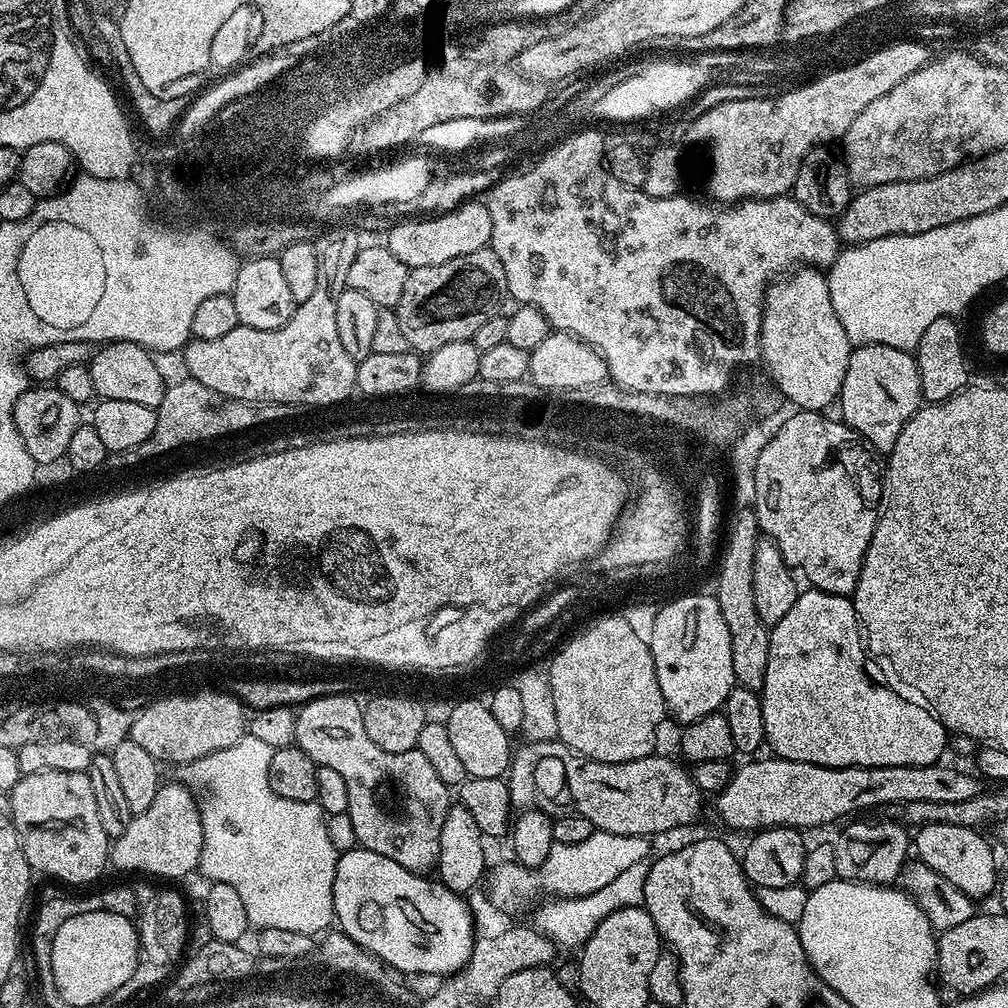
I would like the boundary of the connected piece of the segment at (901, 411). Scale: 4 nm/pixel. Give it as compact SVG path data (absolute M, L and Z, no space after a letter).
M881 344L853 347L850 362L846 366L846 378L842 378L840 387L838 416L854 429L869 449L877 448L881 454L892 452L894 442L898 442L898 434L902 434L906 422L910 422L912 415L924 403L922 378L918 374L916 357L911 351Z

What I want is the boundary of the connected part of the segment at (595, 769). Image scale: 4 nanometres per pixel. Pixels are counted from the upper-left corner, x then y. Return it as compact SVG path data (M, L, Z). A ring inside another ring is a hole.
M559 739L528 742L524 746L515 749L506 773L513 809L538 808L553 818L573 812L590 818L593 829L601 832L652 838L655 832L668 832L671 828L684 828L694 823L704 808L705 793L698 790L689 769L683 763L675 764L661 754L638 758L634 762L607 764L580 756L560 743Z

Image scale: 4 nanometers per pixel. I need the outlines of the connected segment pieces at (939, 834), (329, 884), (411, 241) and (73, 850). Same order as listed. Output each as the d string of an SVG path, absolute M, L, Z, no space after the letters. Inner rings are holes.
M926 825L915 833L914 852L921 862L930 866L930 870L938 870L938 874L942 874L946 882L958 886L962 894L973 898L988 896L991 892L993 895L998 888L996 856L984 834L983 831L966 826Z
M247 734L234 746L203 756L193 764L183 765L183 783L189 786L208 784L208 797L202 800L202 854L199 871L213 884L234 886L246 906L248 923L253 929L294 930L320 934L334 920L334 870L337 850L327 834L326 814L315 802L290 802L274 794L268 781L268 767L274 749Z
M464 202L459 207L429 215L427 218L408 219L412 220L404 220L389 230L386 247L390 254L394 254L394 258L398 258L398 262L405 264L409 270L418 266L438 266L442 262L450 262L450 258L474 254L474 250L489 247L492 238L490 214L488 205L484 202Z
M50 770L49 772L39 772L29 776L21 775L20 781L14 785L8 796L8 805L12 808L12 821L16 827L16 833L20 839L20 848L28 860L28 865L32 867L33 873L44 876L53 876L56 880L61 880L64 884L88 884L91 880L96 880L107 869L110 864L110 841L106 830L102 830L102 821L98 819L98 806L94 803L94 789L90 786L90 778L87 772L59 772Z

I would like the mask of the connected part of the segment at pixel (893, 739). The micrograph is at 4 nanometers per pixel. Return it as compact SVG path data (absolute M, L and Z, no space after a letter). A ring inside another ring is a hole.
M815 590L801 591L796 597L794 606L786 613L777 624L770 628L770 662L766 662L766 682L760 692L762 702L762 722L766 722L764 739L767 747L773 748L775 755L781 760L793 760L794 762L810 762L814 766L830 766L831 768L881 768L882 766L930 766L941 763L940 756L949 747L950 733L944 727L944 723L937 718L928 708L914 706L906 698L892 691L891 687L880 684L872 684L868 672L864 669L866 661L866 649L862 643L860 622L856 618L856 611L851 599L846 596L835 596L829 592Z

